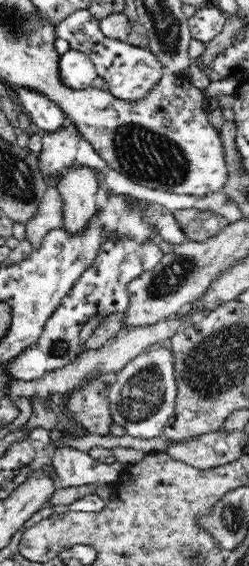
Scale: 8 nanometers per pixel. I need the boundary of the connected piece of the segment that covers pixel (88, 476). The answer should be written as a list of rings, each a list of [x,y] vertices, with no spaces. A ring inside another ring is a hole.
[[[56,447],[51,464],[58,474],[60,487],[78,487],[90,483],[109,484],[116,482],[125,464],[110,465],[94,460],[89,453],[72,447]]]

